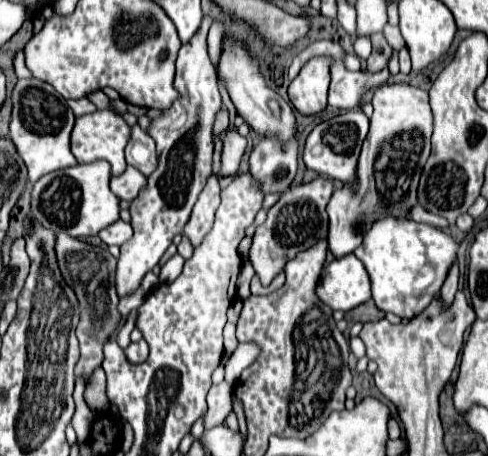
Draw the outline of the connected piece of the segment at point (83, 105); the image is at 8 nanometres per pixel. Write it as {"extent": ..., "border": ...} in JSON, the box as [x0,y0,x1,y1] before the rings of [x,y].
{"extent":[69,97,97,117],"border":[[[83,97],[83,99],[77,99],[77,101],[69,101],[69,107],[73,109],[73,113],[75,113],[77,117],[97,111],[97,107],[95,107],[95,105],[93,105],[93,103],[91,103],[87,97]]]}

